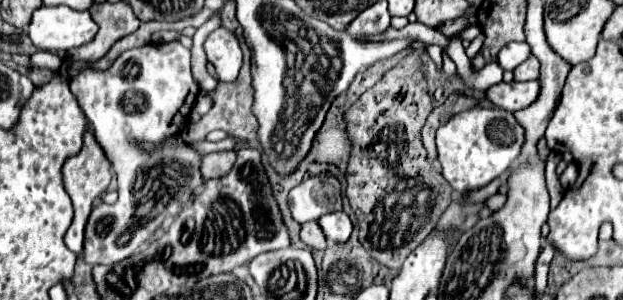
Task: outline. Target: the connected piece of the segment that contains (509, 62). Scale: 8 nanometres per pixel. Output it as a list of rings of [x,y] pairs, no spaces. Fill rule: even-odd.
[[[509,43],[499,51],[499,65],[507,71],[513,71],[519,63],[531,57],[531,47],[527,43]]]

